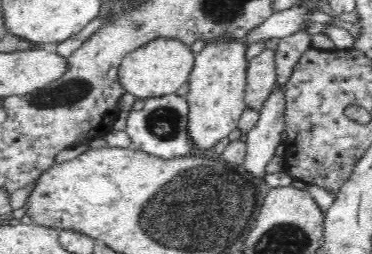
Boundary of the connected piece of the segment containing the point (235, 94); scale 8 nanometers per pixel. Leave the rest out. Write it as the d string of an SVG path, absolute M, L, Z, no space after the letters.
M242 40L238 42L208 43L201 53L194 56L187 79L188 93L185 101L188 104L185 135L194 151L206 151L232 133L238 127L240 116L244 111L244 84L246 48Z

